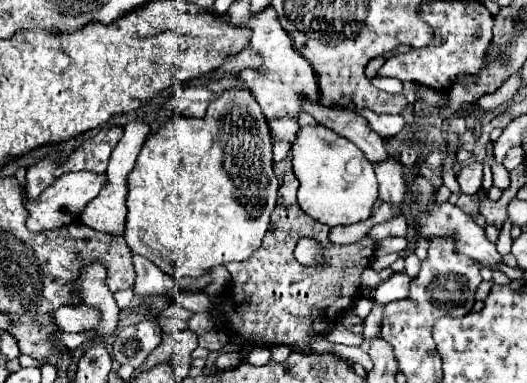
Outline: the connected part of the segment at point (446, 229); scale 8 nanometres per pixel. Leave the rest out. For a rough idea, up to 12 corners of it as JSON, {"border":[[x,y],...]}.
{"border":[[426,178],[408,182],[424,240],[454,236],[458,252],[494,266],[496,246],[466,212],[436,202]]}

